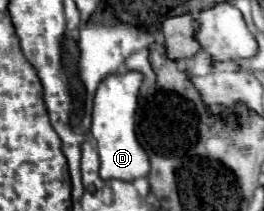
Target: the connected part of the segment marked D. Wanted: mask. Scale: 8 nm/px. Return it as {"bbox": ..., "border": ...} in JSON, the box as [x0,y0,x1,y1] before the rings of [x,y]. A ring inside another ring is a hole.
{"bbox":[93,71,149,181],"border":[[[125,71],[123,75],[121,73],[111,73],[105,77],[105,81],[99,83],[99,89],[95,93],[95,107],[93,107],[93,137],[97,141],[97,153],[99,153],[99,177],[101,179],[121,179],[121,181],[135,181],[137,177],[147,177],[149,173],[149,157],[145,153],[145,149],[141,147],[141,143],[137,141],[137,133],[135,133],[135,113],[137,113],[137,107],[139,107],[139,95],[141,95],[141,85],[143,85],[143,75],[139,71]]]}

